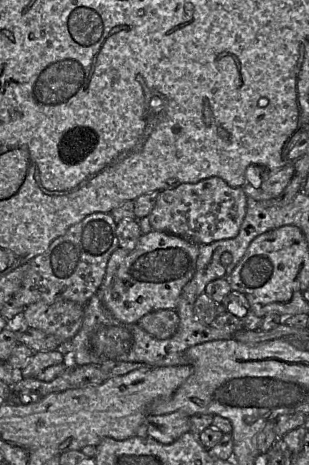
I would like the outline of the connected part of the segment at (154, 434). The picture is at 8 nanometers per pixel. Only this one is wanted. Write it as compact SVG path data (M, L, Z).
M183 411L165 415L148 415L144 425L148 436L162 444L169 444L190 431L190 416Z

